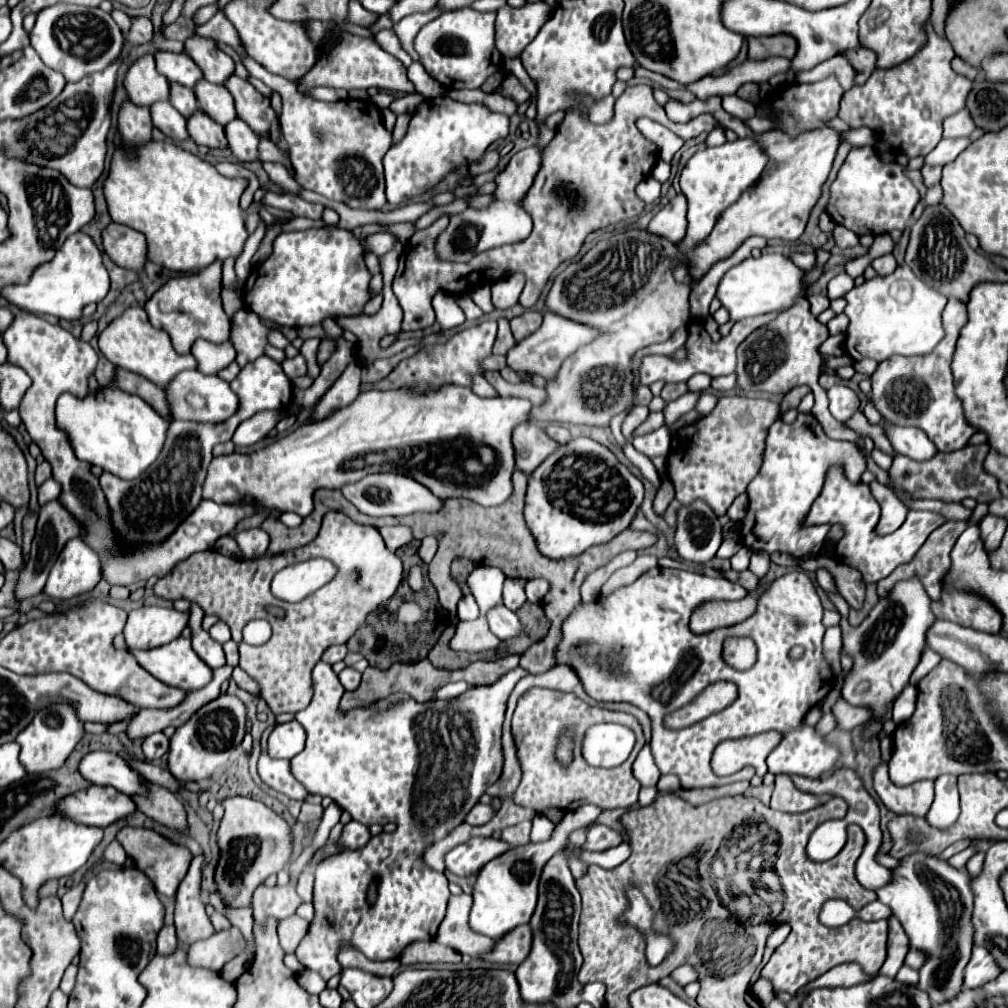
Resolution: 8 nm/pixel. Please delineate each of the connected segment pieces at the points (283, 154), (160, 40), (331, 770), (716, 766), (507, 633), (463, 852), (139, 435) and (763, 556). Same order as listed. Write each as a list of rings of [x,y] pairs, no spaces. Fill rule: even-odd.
[[[260,138],[258,150],[259,159],[262,162],[279,162],[279,164],[283,164],[287,170],[293,170],[293,166],[291,166],[291,158],[289,158],[289,152],[277,148],[276,144],[270,140]]]
[[[155,34],[155,38],[153,38],[153,44],[157,44],[161,50],[179,52],[179,54],[185,52],[185,44],[183,44],[183,42],[177,42],[177,40],[165,40],[163,36],[157,36],[157,34]]]
[[[319,660],[313,668],[313,700],[311,704],[297,712],[295,714],[295,720],[305,728],[307,732],[307,744],[305,744],[305,750],[301,754],[297,754],[293,760],[291,760],[291,770],[295,774],[295,778],[307,786],[307,790],[311,794],[319,794],[319,796],[329,796],[341,810],[349,812],[353,820],[359,820],[363,824],[387,824],[387,822],[395,822],[397,824],[397,834],[381,834],[381,836],[371,836],[371,840],[367,842],[367,846],[359,848],[359,850],[353,850],[353,852],[341,852],[341,854],[335,854],[335,856],[329,856],[325,858],[317,870],[315,870],[315,890],[313,890],[313,906],[315,906],[315,918],[309,926],[309,932],[307,936],[303,938],[303,942],[299,944],[299,948],[295,950],[295,956],[297,960],[301,962],[303,968],[307,970],[315,970],[321,974],[321,978],[327,982],[329,978],[333,978],[335,974],[339,974],[341,966],[337,962],[337,946],[345,940],[345,942],[351,942],[353,946],[357,946],[361,952],[365,952],[367,958],[371,960],[391,960],[391,958],[399,958],[401,952],[405,950],[405,946],[409,946],[411,942],[415,940],[431,940],[435,938],[437,934],[437,928],[445,916],[445,908],[447,908],[447,900],[451,896],[449,892],[449,880],[447,880],[444,873],[436,872],[430,868],[427,868],[423,862],[421,862],[421,850],[425,850],[425,846],[429,842],[435,842],[437,838],[443,838],[445,834],[449,834],[455,826],[459,826],[465,818],[465,814],[477,804],[479,796],[487,790],[487,786],[491,786],[499,776],[501,776],[501,722],[505,718],[505,704],[507,704],[507,698],[513,690],[513,686],[525,676],[525,670],[521,668],[515,668],[511,672],[507,672],[505,676],[501,676],[495,684],[491,686],[475,686],[475,688],[469,688],[465,694],[457,696],[455,700],[431,700],[431,702],[425,702],[425,704],[419,704],[415,702],[413,698],[407,698],[405,694],[393,694],[381,702],[377,702],[377,706],[371,706],[371,708],[365,708],[365,710],[351,710],[349,714],[341,714],[337,710],[337,704],[341,700],[341,682],[337,678],[337,674],[331,670],[331,666],[323,660]],[[375,874],[379,876],[379,890],[377,890],[377,902],[375,906],[369,906],[367,904],[367,888],[371,884],[371,880],[375,878]]]
[[[767,732],[755,738],[747,738],[749,742],[745,744],[745,748],[731,748],[731,760],[717,760],[711,762],[713,772],[717,776],[727,776],[733,774],[737,770],[741,770],[743,766],[753,766],[757,770],[757,776],[765,776],[767,774],[767,764],[765,758],[769,754],[769,750],[773,750],[773,746],[777,746],[777,740],[781,740],[781,734],[777,732]]]
[[[497,606],[497,610],[489,610],[487,620],[489,620],[491,632],[493,632],[501,642],[513,640],[513,638],[517,638],[517,636],[523,634],[523,630],[521,630],[521,620],[517,618],[515,612],[507,610],[505,606]]]
[[[471,838],[447,852],[445,866],[457,876],[469,876],[481,870],[489,860],[497,858],[505,850],[509,850],[509,846],[503,840]]]
[[[105,388],[83,400],[73,398],[71,394],[61,394],[57,400],[57,426],[61,426],[61,430],[69,430],[77,458],[93,466],[101,466],[105,472],[123,480],[141,476],[159,458],[169,430],[169,422],[145,400],[125,394],[123,390]]]
[[[756,551],[751,556],[751,564],[749,564],[749,570],[753,572],[759,578],[763,578],[770,567],[770,555],[764,551]]]

